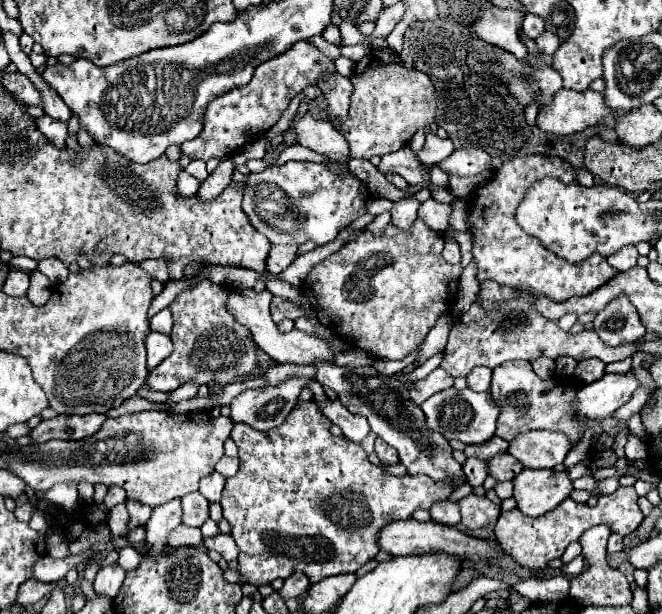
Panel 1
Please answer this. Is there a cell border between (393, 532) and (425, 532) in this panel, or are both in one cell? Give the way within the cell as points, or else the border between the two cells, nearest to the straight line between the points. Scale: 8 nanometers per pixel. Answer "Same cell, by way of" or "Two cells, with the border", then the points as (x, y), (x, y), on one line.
Same cell, by way of (418, 531)

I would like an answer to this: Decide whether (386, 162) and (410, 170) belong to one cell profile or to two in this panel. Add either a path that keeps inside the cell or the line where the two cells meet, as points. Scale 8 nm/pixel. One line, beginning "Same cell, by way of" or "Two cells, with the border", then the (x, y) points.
Same cell, by way of (409, 172)

